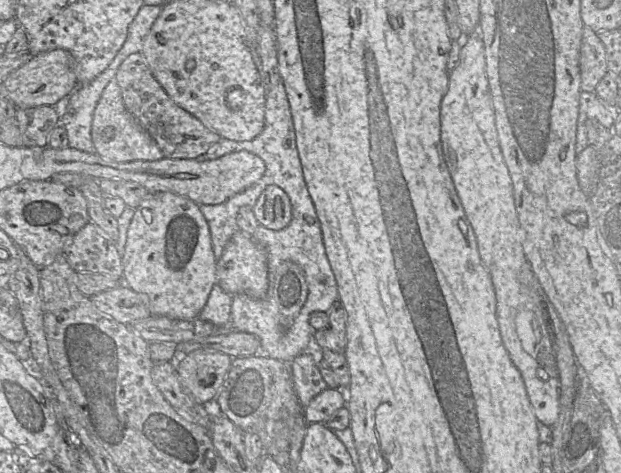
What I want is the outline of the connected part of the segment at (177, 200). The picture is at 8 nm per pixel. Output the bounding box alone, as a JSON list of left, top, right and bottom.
[121,192,217,317]

